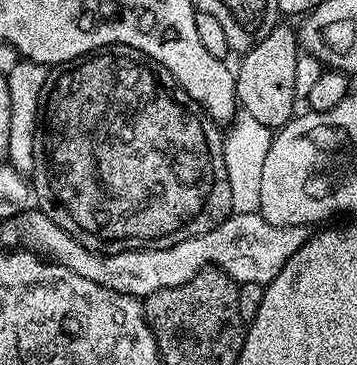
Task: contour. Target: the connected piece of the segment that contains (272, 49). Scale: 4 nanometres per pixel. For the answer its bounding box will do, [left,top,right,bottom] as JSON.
[235,24,300,131]

